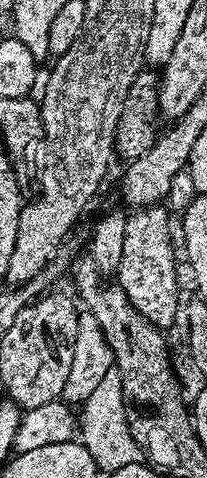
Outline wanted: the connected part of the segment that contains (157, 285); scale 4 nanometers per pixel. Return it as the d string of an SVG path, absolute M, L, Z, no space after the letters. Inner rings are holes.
M141 206L128 213L123 238L123 258L115 273L123 294L156 328L169 330L177 320L177 256L173 253L175 228L169 225L165 206Z

